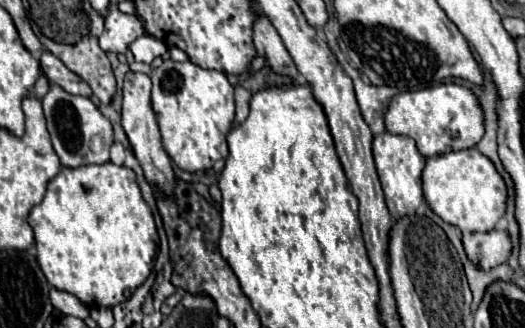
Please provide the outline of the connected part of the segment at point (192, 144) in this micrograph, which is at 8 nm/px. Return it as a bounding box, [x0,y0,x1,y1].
[150,61,234,173]

